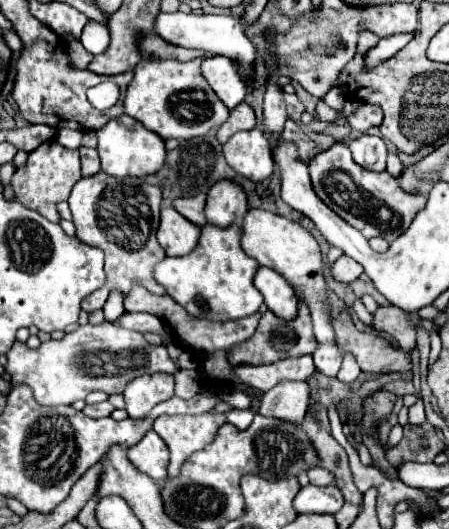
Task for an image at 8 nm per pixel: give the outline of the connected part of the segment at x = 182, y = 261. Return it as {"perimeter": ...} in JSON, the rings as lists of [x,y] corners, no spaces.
{"perimeter":[[[206,224],[202,228],[198,246],[186,256],[164,258],[164,262],[160,262],[154,268],[154,276],[162,286],[166,286],[168,296],[172,296],[196,318],[212,322],[246,318],[258,312],[258,308],[264,304],[264,298],[260,290],[254,286],[254,276],[260,264],[242,250],[240,240],[242,240],[240,226],[218,228]]]}

